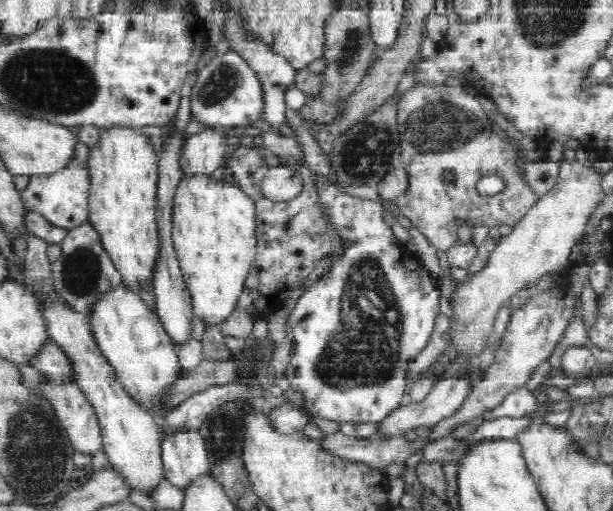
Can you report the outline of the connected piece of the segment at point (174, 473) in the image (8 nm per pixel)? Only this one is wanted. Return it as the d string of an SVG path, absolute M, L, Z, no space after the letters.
M173 430L161 447L165 480L183 492L197 477L209 473L208 451L199 430Z

